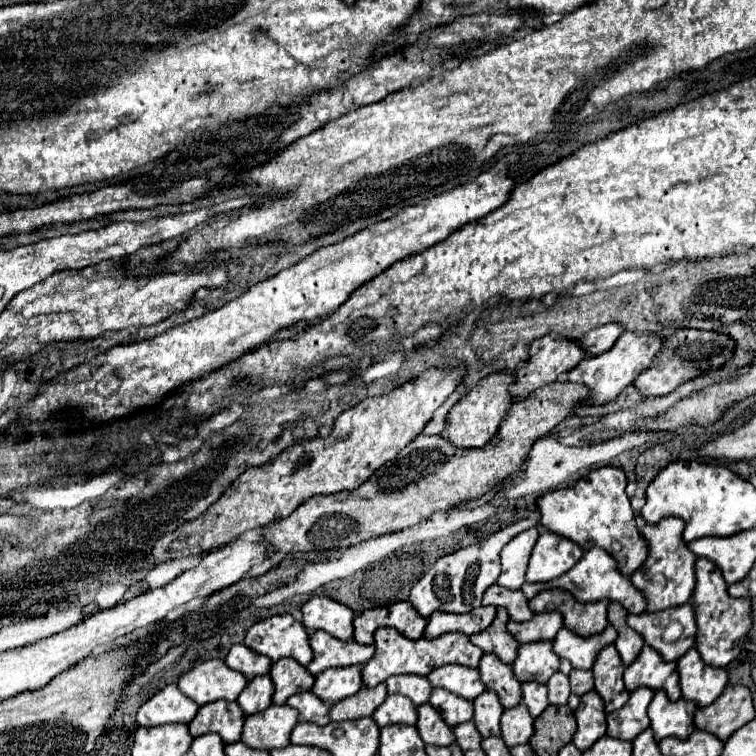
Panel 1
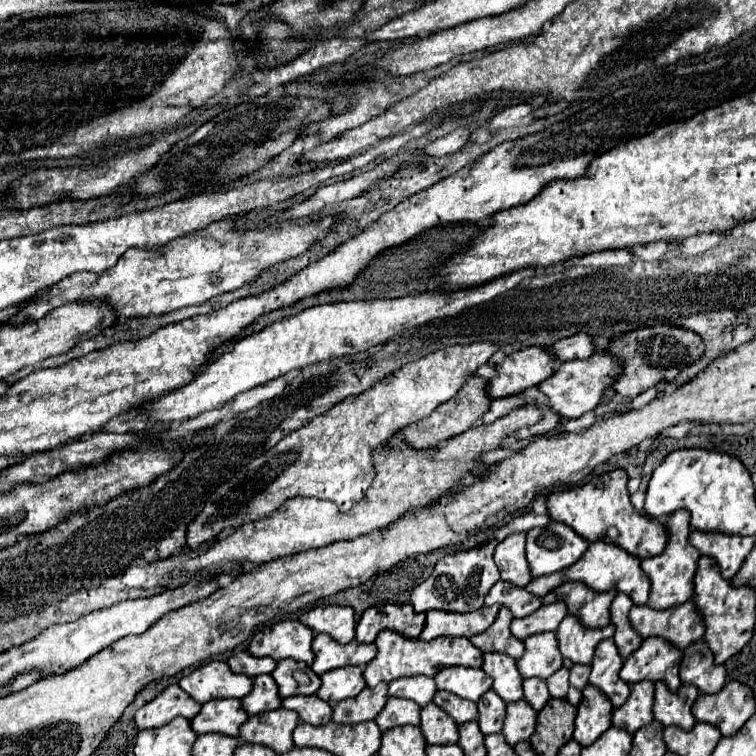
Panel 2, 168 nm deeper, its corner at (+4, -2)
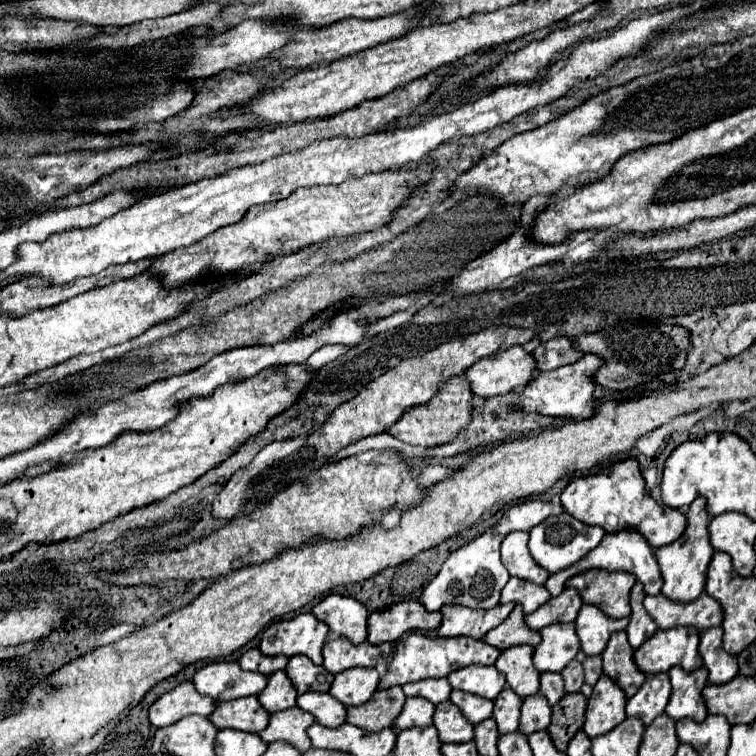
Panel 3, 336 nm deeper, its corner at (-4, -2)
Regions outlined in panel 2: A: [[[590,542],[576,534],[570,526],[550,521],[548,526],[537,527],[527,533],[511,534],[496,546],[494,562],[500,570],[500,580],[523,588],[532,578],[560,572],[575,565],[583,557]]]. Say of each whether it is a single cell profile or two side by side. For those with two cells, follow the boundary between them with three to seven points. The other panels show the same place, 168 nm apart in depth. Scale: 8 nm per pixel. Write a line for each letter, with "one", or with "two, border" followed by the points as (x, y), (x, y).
A: two, border (526, 533), (525, 558), (532, 577)

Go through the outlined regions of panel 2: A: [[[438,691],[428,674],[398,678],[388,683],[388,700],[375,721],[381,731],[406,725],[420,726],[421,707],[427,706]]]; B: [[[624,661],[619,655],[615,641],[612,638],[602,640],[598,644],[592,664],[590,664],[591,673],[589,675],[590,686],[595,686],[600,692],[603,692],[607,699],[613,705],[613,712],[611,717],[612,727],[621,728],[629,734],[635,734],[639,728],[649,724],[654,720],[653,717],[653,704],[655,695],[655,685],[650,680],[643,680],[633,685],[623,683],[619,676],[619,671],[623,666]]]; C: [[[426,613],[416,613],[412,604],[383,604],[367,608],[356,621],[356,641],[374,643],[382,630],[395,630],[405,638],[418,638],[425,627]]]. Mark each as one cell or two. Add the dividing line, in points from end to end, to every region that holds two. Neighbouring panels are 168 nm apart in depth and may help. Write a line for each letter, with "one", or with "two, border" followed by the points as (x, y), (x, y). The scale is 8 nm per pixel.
A: two, border (388, 696), (406, 697), (420, 707)
B: two, border (630, 685), (628, 696), (614, 709)
C: one

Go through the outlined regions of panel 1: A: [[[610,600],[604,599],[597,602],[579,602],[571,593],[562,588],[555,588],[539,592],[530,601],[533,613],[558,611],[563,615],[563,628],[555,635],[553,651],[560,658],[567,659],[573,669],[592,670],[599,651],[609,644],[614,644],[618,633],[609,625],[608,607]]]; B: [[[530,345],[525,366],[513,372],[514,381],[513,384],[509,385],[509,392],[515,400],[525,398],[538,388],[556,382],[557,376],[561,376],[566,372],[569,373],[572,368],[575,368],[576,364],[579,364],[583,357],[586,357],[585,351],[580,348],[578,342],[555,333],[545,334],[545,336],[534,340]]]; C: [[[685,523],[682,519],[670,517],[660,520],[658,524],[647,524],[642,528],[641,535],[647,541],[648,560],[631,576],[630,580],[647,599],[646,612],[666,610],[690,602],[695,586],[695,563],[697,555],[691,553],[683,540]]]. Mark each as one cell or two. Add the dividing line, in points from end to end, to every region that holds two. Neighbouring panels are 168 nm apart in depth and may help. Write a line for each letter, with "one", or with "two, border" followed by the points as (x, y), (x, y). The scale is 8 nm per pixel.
A: two, border (563, 625), (583, 635), (593, 635), (608, 625)
B: one
C: one

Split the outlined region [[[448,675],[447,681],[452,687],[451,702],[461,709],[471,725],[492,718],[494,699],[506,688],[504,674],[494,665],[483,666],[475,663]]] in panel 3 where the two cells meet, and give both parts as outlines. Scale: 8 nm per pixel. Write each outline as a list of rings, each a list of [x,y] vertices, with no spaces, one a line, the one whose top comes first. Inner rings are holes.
[[[477,663],[459,668],[448,674],[447,681],[452,689],[494,700],[506,688],[506,678],[494,665],[483,666]]]
[[[452,689],[450,699],[455,706],[461,709],[461,712],[471,722],[471,725],[477,725],[483,720],[492,718],[494,700],[457,689]]]

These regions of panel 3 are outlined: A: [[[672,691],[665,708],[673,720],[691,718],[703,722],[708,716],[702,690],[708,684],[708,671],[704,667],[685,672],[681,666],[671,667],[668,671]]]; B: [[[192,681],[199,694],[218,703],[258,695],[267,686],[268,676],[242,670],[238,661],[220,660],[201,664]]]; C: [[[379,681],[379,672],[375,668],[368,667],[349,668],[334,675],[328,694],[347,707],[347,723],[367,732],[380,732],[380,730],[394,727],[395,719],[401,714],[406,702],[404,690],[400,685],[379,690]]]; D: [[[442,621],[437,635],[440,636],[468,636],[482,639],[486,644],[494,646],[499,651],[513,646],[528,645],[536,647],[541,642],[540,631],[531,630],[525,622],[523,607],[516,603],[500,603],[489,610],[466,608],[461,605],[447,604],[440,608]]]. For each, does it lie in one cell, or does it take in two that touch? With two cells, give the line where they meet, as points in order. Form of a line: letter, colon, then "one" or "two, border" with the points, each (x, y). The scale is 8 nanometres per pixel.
A: one
B: one
C: two, border (378, 689), (366, 701), (359, 705), (347, 707)
D: two, border (516, 604), (505, 619), (491, 629), (482, 639)

